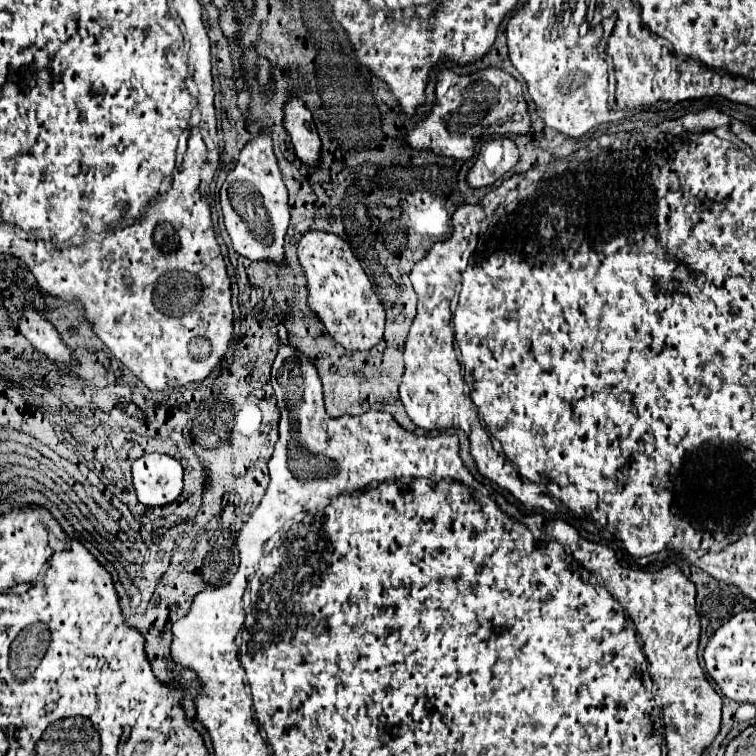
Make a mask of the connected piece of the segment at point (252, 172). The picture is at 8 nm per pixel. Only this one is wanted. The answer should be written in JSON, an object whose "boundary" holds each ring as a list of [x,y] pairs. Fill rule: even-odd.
{"boundary":[[[267,129],[259,133],[241,149],[235,169],[227,175],[221,191],[221,209],[227,233],[239,255],[247,259],[283,259],[283,239],[289,227],[287,189],[281,179],[281,169],[273,153],[273,137]]]}

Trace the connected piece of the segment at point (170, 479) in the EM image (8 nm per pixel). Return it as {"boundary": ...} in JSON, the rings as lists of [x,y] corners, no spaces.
{"boundary":[[[149,453],[133,463],[133,485],[143,505],[155,507],[175,501],[183,489],[183,467],[177,459]]]}

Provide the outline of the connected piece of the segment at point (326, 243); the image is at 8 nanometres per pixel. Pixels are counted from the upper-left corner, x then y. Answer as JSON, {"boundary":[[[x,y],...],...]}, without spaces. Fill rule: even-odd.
{"boundary":[[[307,231],[297,245],[297,257],[307,279],[307,307],[317,313],[327,333],[349,351],[373,349],[383,337],[385,311],[351,247],[333,233]]]}

